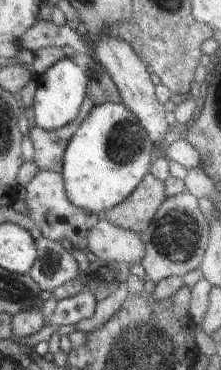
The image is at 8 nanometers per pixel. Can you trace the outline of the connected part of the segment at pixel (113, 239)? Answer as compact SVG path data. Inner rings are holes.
M104 217L89 232L88 248L96 259L127 262L130 266L141 262L145 252L144 242L139 234L111 224Z

